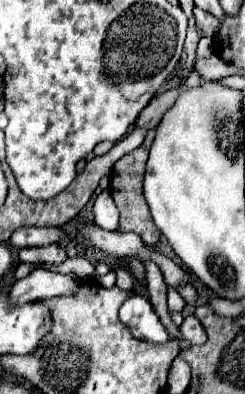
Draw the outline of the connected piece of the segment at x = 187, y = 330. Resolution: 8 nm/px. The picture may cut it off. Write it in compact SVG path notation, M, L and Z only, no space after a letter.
M187 316L181 324L181 340L187 344L203 344L207 340L207 334L201 326L201 322L195 316Z

